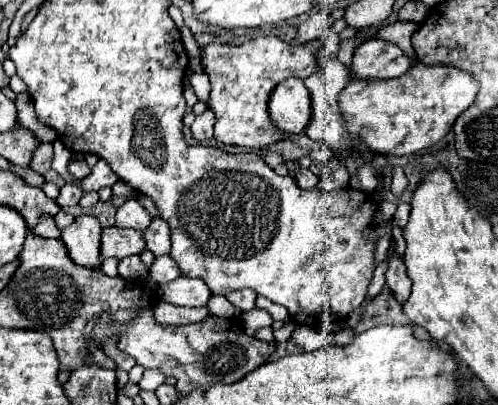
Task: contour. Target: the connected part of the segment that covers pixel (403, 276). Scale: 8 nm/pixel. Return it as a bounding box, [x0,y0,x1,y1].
[385,250,411,302]

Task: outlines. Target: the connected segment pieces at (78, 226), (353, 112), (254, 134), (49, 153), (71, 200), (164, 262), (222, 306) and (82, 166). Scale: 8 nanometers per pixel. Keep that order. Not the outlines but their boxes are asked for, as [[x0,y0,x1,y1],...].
[[61,216,101,268],[339,40,479,156],[201,36,321,148],[31,144,53,174],[57,182,83,206],[149,254,179,284],[209,296,241,318],[67,160,89,180]]

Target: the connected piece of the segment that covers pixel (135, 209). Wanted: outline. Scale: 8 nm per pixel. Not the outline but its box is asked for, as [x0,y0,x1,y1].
[115,198,151,230]

